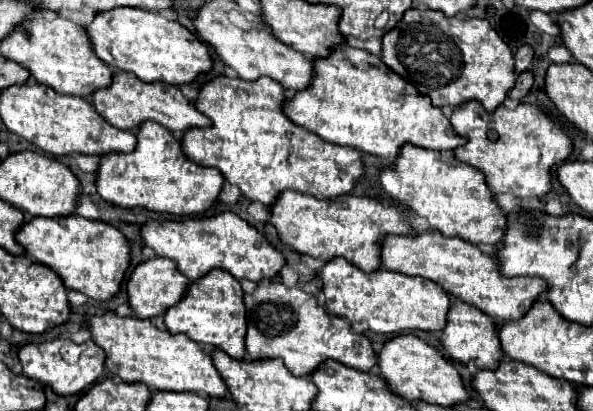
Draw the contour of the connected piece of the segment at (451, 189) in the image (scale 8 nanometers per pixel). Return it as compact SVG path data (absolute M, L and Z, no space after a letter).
M406 144L396 160L392 170L380 172L380 184L384 190L398 202L398 206L416 212L418 216L426 218L434 230L440 230L444 236L458 236L470 244L498 244L506 232L506 216L500 206L494 202L492 190L486 186L484 174L460 160L454 158L450 152L432 152L424 148L416 148Z

